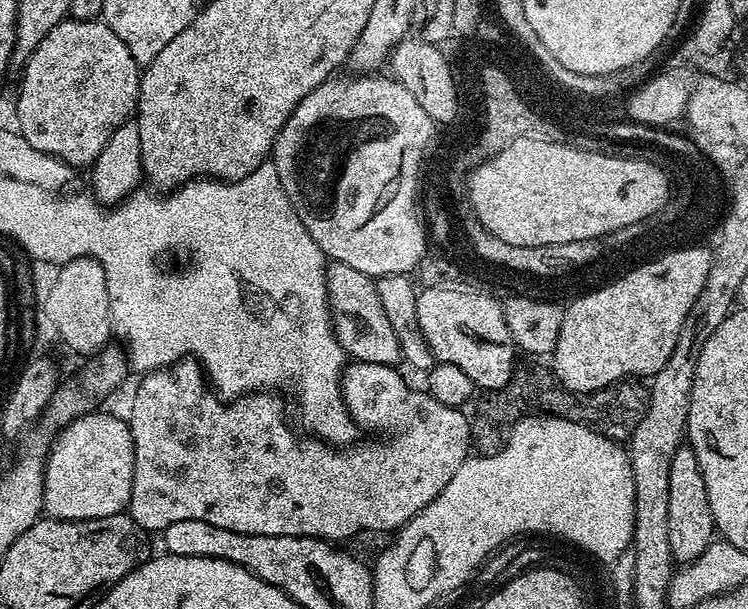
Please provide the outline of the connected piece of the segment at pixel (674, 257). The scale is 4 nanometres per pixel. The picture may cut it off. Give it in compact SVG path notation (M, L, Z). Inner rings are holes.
M668 250L655 258L648 258L637 263L629 272L616 280L605 283L605 288L596 288L585 296L580 296L569 308L563 309L562 330L558 330L558 338L554 342L556 348L552 352L551 371L560 385L571 392L590 393L600 391L618 384L625 378L651 378L666 366L670 354L674 354L674 346L678 342L678 334L682 330L682 322L686 322L686 314L690 314L690 306L702 294L702 286L706 286L707 267L701 266L697 272L684 272L683 251Z

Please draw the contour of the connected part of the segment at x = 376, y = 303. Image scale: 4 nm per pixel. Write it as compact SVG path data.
M335 262L329 263L326 271L328 273L328 310L332 314L332 333L338 338L345 357L353 361L399 365L402 357L398 334L394 334L394 326L390 326L390 318L386 318L386 310L378 298L376 280L362 274L362 270L354 270L354 266Z

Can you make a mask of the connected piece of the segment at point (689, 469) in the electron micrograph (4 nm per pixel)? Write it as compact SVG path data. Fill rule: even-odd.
M681 446L670 462L670 518L666 518L670 530L670 550L677 565L685 565L698 558L712 544L717 535L714 514L710 510L710 498L706 494L706 478L698 466L698 458L690 446Z

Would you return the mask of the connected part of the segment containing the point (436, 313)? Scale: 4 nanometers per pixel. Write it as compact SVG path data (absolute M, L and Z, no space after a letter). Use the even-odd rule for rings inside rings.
M467 287L456 289L424 288L416 297L418 302L418 326L441 364L453 364L470 378L477 389L495 390L506 386L518 367L518 346L512 340L508 319L504 316L504 304L484 292L470 292Z

